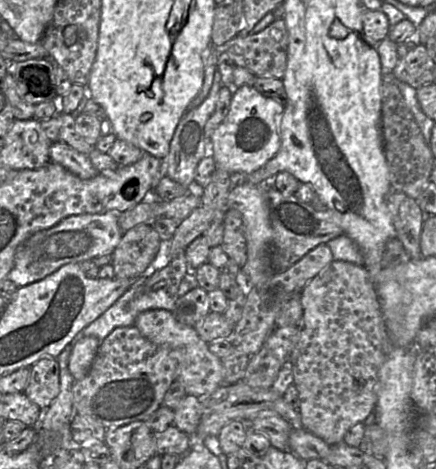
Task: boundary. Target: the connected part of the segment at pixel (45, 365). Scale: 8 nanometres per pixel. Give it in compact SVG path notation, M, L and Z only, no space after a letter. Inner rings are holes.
M43 358L30 367L24 394L42 411L46 410L60 391L60 369L56 358Z

